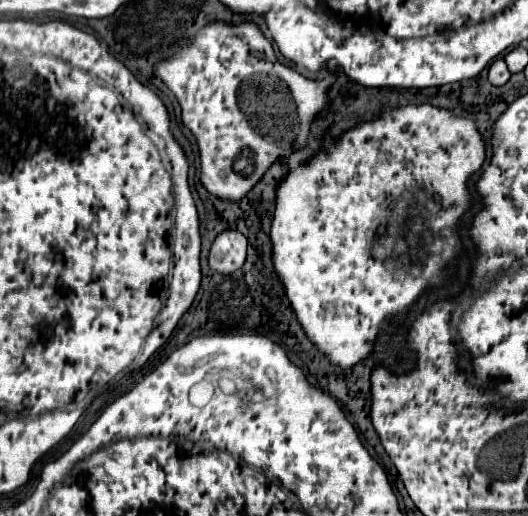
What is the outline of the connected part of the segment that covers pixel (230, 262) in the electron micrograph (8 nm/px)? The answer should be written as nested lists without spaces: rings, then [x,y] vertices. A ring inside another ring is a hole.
[[[226,230],[214,240],[210,248],[208,264],[218,274],[232,274],[242,268],[246,260],[246,248],[248,248],[248,240],[240,232]]]

